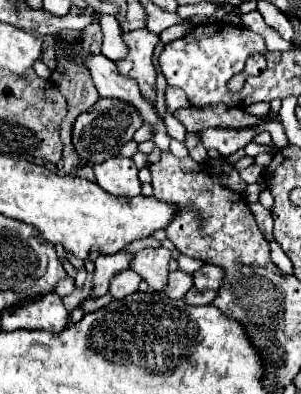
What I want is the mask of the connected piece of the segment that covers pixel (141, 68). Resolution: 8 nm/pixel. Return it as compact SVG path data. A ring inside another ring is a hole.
M148 29L122 33L122 39L128 47L128 55L116 61L116 67L118 71L122 71L122 75L138 83L140 93L142 97L146 97L146 101L154 103L156 101L156 69L152 65L152 51L160 43L160 39Z

